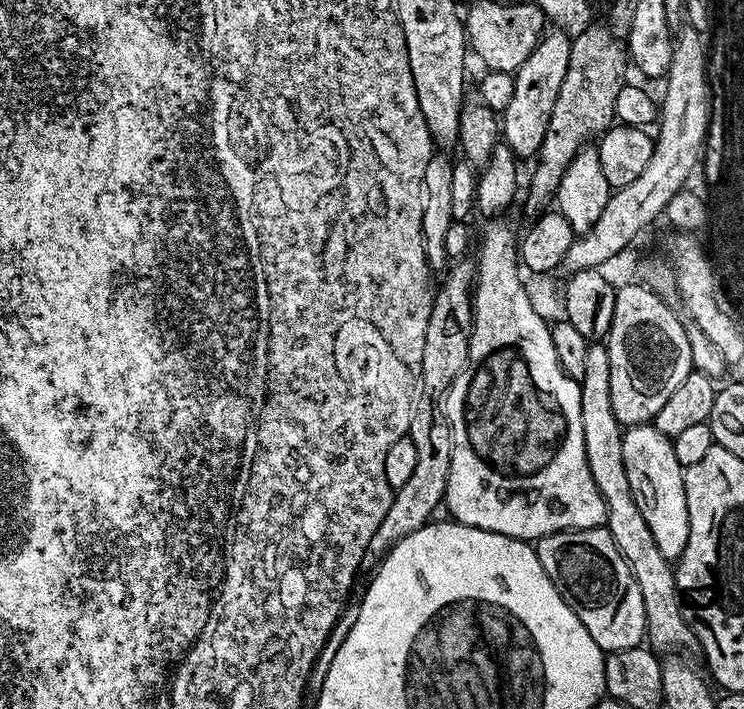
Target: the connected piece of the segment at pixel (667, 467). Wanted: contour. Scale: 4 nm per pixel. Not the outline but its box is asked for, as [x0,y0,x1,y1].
[622,423,690,561]

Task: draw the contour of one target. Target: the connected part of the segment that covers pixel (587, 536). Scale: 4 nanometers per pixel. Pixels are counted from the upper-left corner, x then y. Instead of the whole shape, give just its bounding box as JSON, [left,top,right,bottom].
[534,527,646,654]

